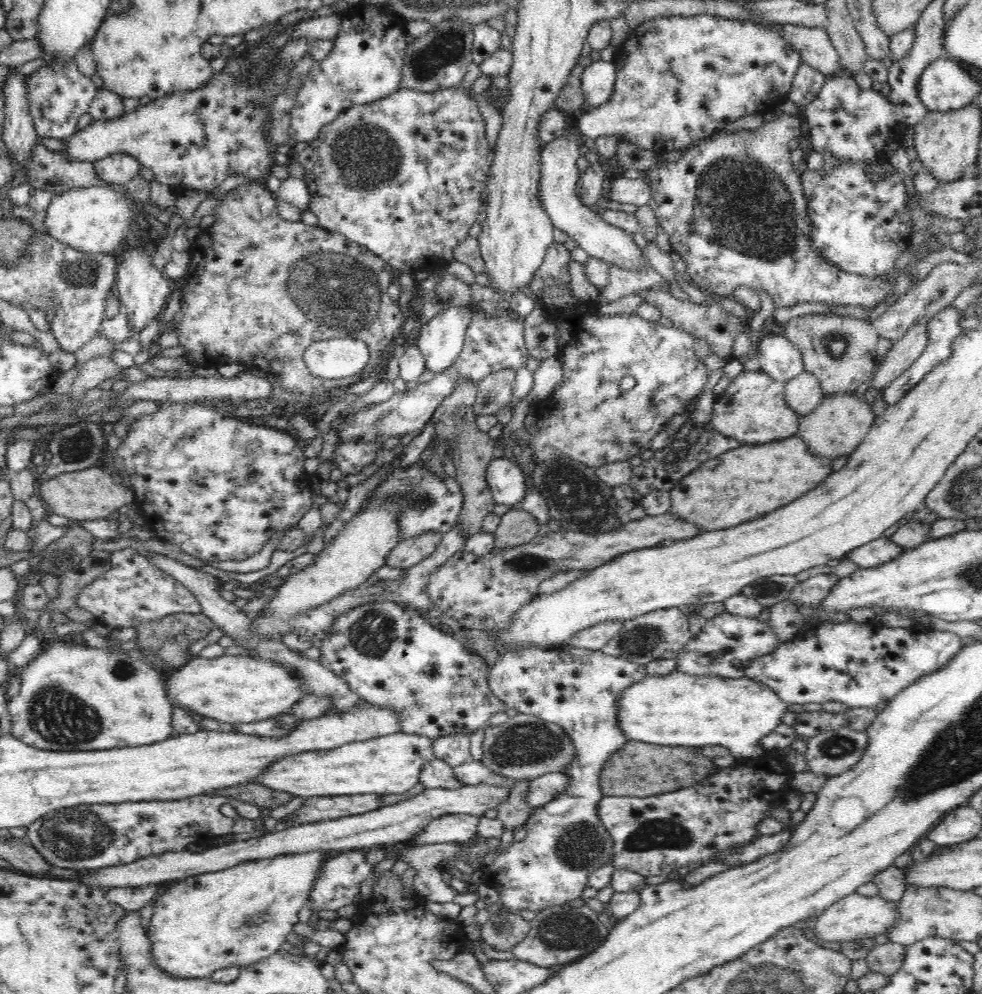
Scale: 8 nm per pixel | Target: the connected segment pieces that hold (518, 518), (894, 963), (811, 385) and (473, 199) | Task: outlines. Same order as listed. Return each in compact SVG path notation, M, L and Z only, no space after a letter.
M517 506L501 516L500 524L493 534L495 548L508 549L532 541L541 531L534 516Z
M890 940L885 944L876 944L865 958L869 970L892 976L903 965L906 947Z
M806 370L785 383L786 402L800 418L810 414L824 397L820 379Z
M444 88L436 92L420 92L410 89L399 89L382 100L372 104L358 104L346 110L338 120L322 127L316 139L308 142L307 147L298 153L291 154L291 160L296 160L304 168L304 182L308 187L310 201L308 209L316 215L319 225L331 233L338 233L350 239L356 248L366 247L374 255L380 257L395 274L416 274L422 270L435 271L442 266L454 262L454 248L467 236L478 218L482 206L482 193L489 174L488 140L486 139L486 122L480 115L476 100L468 92L457 88Z

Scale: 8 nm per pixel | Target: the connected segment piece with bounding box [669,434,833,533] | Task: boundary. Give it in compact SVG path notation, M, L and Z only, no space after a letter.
M797 434L770 444L728 450L714 460L705 460L673 486L669 512L681 520L696 524L702 533L732 528L765 516L810 492L830 476L833 471L830 463L830 457L812 456L806 442Z

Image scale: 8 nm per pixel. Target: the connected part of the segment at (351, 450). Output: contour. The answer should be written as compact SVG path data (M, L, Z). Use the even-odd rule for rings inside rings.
M360 439L340 441L336 444L331 461L343 474L358 474L376 460L376 453L381 449L382 443L378 441L366 442Z

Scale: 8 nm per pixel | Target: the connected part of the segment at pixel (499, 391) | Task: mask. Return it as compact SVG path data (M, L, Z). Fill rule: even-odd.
M501 370L489 374L477 385L473 411L477 416L495 415L500 408L508 406L514 399L513 388L516 372Z

